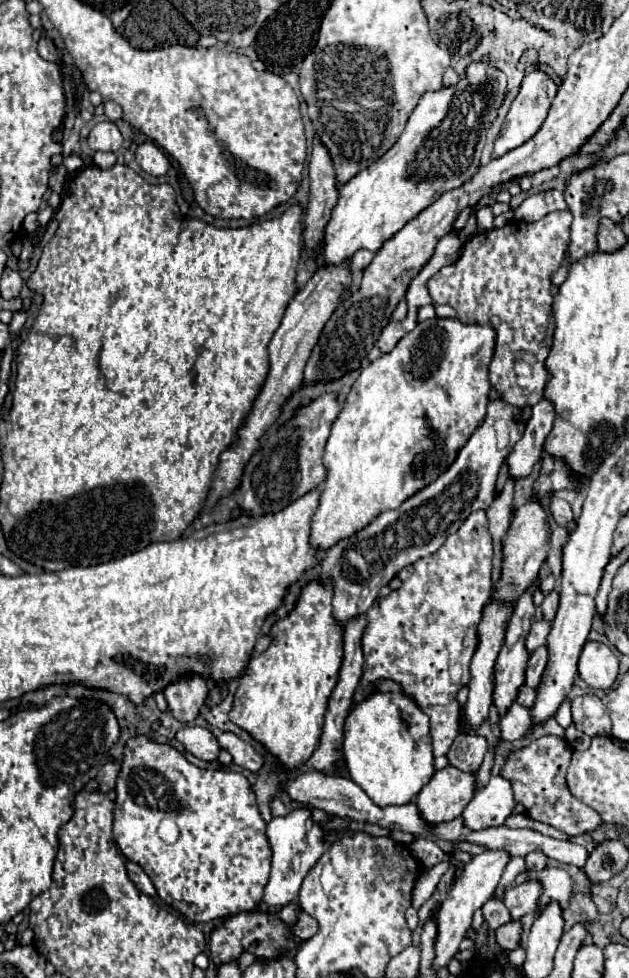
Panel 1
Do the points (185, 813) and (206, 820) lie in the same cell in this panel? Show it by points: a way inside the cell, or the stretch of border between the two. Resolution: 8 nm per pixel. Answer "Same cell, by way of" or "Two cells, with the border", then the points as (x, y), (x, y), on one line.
Same cell, by way of (196, 825)

